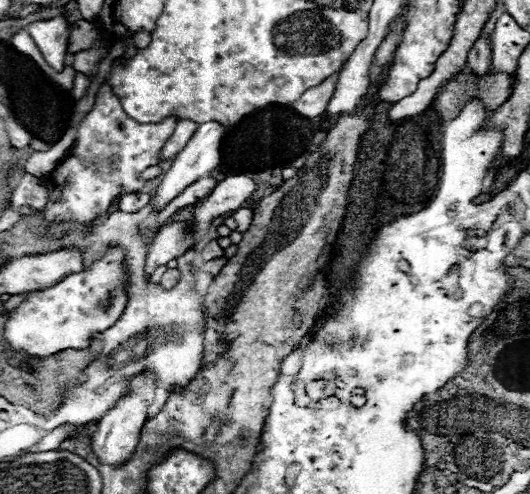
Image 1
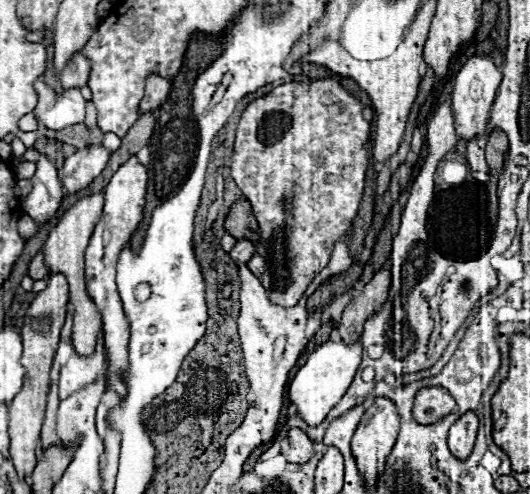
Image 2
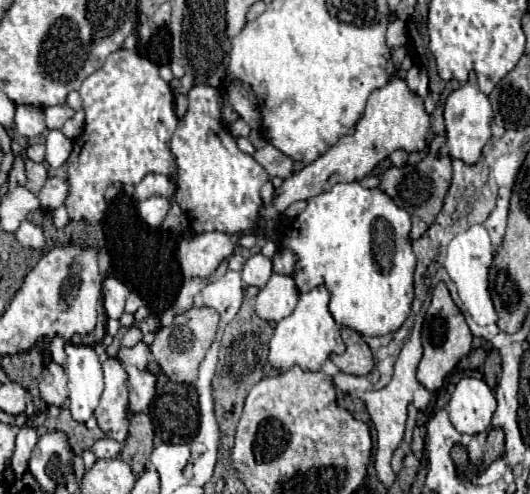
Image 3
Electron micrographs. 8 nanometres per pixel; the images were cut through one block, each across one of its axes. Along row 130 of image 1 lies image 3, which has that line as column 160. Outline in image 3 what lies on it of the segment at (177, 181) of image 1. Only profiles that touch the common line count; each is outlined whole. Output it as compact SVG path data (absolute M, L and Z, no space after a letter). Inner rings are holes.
M152 196L138 204L138 212L142 220L152 228L158 228L164 222L168 210L170 210L170 200L164 196Z

